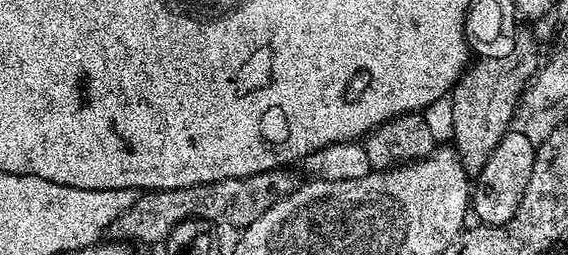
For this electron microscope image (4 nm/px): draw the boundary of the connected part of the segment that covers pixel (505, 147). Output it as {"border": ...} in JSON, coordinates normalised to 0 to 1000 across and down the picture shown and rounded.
{"border":[[[910,502],[896,506],[887,545],[863,596],[863,627],[836,686],[827,729],[827,824],[836,867],[854,886],[891,878],[905,831],[912,831],[912,800],[919,800],[919,753],[926,753],[926,722],[933,722],[933,659],[940,659],[940,612],[945,561],[935,557]]]}

